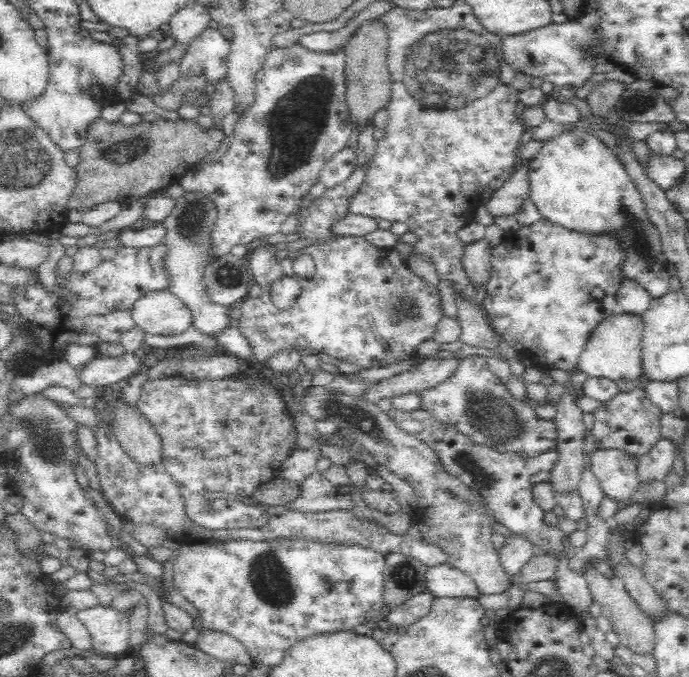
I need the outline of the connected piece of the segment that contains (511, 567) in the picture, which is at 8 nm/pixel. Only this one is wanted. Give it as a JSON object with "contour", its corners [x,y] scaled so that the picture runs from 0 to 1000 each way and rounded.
{"contour":[[[743,789],[733,795],[731,806],[724,812],[727,838],[742,857],[752,854],[758,839],[774,821],[769,804],[755,789]]]}

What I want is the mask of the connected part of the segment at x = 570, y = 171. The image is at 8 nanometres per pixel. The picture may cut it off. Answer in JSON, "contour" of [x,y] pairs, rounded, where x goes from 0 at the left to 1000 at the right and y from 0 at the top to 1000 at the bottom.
{"contour":[[[830,186],[807,198],[791,207],[762,244],[766,245],[768,291],[787,321],[842,343],[898,343],[900,356],[911,371],[907,411],[935,424],[948,442],[972,431],[972,396],[959,368],[956,343],[939,321],[925,275],[894,227],[858,191]]]}

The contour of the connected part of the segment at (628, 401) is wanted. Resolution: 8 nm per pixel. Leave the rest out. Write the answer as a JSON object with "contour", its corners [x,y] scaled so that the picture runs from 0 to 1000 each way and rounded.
{"contour":[[[933,569],[917,573],[913,579],[898,579],[887,591],[874,595],[859,609],[862,625],[859,644],[865,650],[868,666],[896,666],[917,678],[938,672],[958,650],[958,620],[962,610],[939,585]]]}

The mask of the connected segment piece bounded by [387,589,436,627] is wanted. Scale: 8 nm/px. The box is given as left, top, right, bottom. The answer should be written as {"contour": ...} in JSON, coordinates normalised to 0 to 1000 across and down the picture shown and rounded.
{"contour":[[[615,870],[583,888],[578,895],[566,898],[562,916],[582,926],[592,925],[624,904],[631,882],[627,873]]]}

